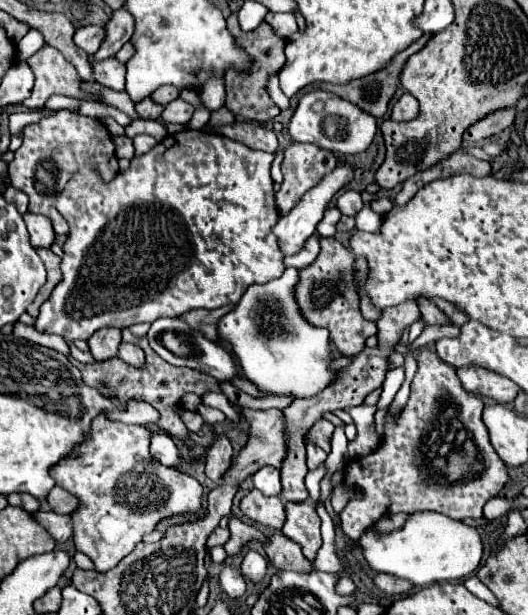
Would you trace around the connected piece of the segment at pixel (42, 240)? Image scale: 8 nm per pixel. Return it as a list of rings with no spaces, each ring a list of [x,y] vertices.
[[[25,213],[23,215],[27,231],[31,235],[31,245],[37,247],[51,247],[55,241],[55,233],[51,227],[51,221],[43,215],[33,215],[33,213]]]

